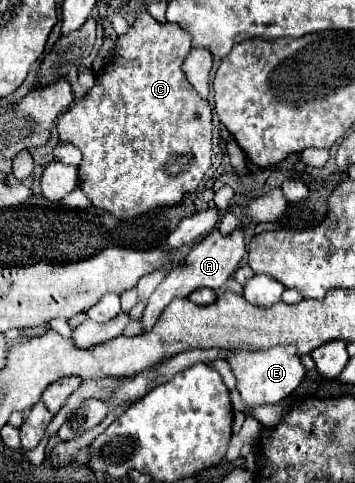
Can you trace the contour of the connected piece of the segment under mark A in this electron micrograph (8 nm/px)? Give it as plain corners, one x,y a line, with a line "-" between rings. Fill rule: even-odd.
214,230
210,236
206,236
204,240
200,240
190,254
186,256
186,260
182,260
182,264
174,266
174,270
170,270
164,278
164,282
154,290
154,294
150,296
144,314
140,318
142,324
142,332
148,332
154,322
158,320
158,316
162,314
162,310
174,300
174,298
188,298
192,292
200,290
200,288
222,288
226,284
226,280
236,272
242,256
244,256
244,230
234,230
234,234
230,234
230,238
222,238
222,234
218,230

